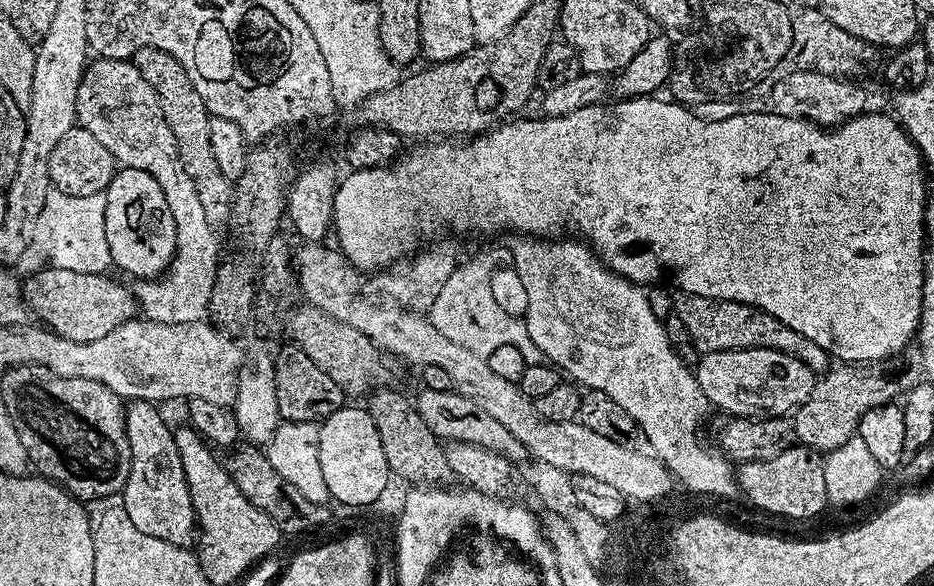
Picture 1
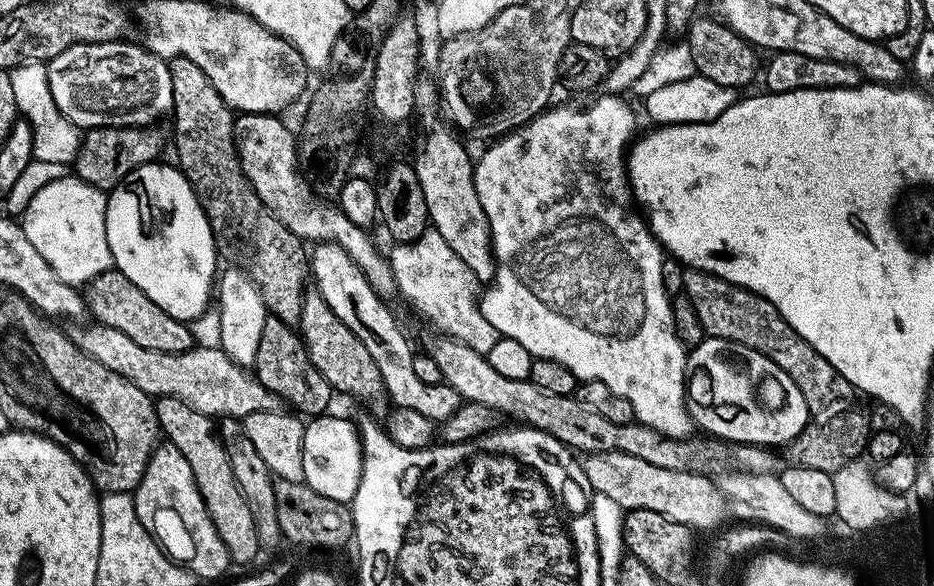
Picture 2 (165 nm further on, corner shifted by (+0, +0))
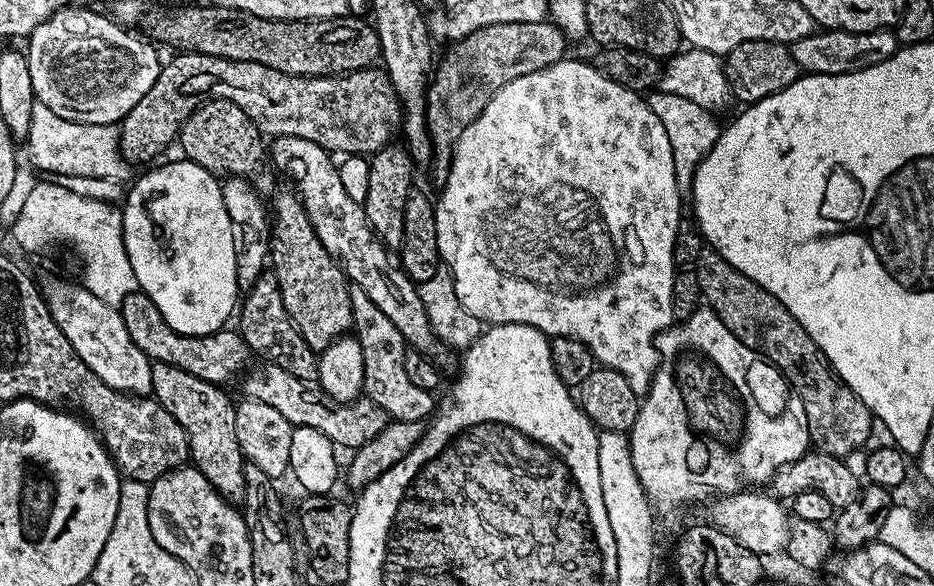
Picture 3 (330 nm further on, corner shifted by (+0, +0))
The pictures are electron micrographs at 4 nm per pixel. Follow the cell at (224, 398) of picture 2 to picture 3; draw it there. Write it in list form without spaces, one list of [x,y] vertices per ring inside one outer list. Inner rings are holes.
[[[267,362],[259,366],[261,368],[254,369],[252,373],[249,371],[243,377],[243,395],[250,400],[266,402],[266,406],[274,406],[274,410],[278,410],[278,414],[282,414],[282,418],[286,418],[286,422],[295,427],[318,430],[337,449],[355,450],[366,446],[370,438],[382,434],[384,427],[390,423],[386,410],[382,410],[382,406],[378,406],[372,400],[359,398],[360,400],[354,401],[353,404],[347,404],[346,401],[340,400],[341,398],[326,394],[326,390],[322,390],[319,383],[294,378],[294,374],[282,370],[282,366],[274,366]]]

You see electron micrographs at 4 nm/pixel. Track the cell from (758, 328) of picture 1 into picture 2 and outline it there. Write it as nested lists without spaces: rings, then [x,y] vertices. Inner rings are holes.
[[[685,267],[683,295],[694,302],[694,311],[698,313],[698,322],[702,322],[705,337],[713,336],[729,340],[735,344],[746,346],[750,350],[758,350],[774,366],[786,370],[790,378],[794,378],[794,386],[802,390],[802,398],[806,398],[809,417],[817,421],[829,420],[845,411],[854,397],[854,389],[786,318],[766,298],[738,286],[734,282],[726,282],[726,278],[718,278],[701,268]]]

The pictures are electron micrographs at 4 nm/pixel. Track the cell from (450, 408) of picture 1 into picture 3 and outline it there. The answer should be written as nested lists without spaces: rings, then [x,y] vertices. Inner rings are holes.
[[[355,286],[349,287],[350,302],[352,303],[352,323],[354,335],[360,341],[362,354],[364,355],[364,382],[362,385],[363,395],[372,400],[392,420],[423,420],[427,421],[434,412],[433,393],[421,390],[406,378],[406,366],[404,354],[406,345],[402,334],[394,330],[394,322],[366,298],[366,290]]]

